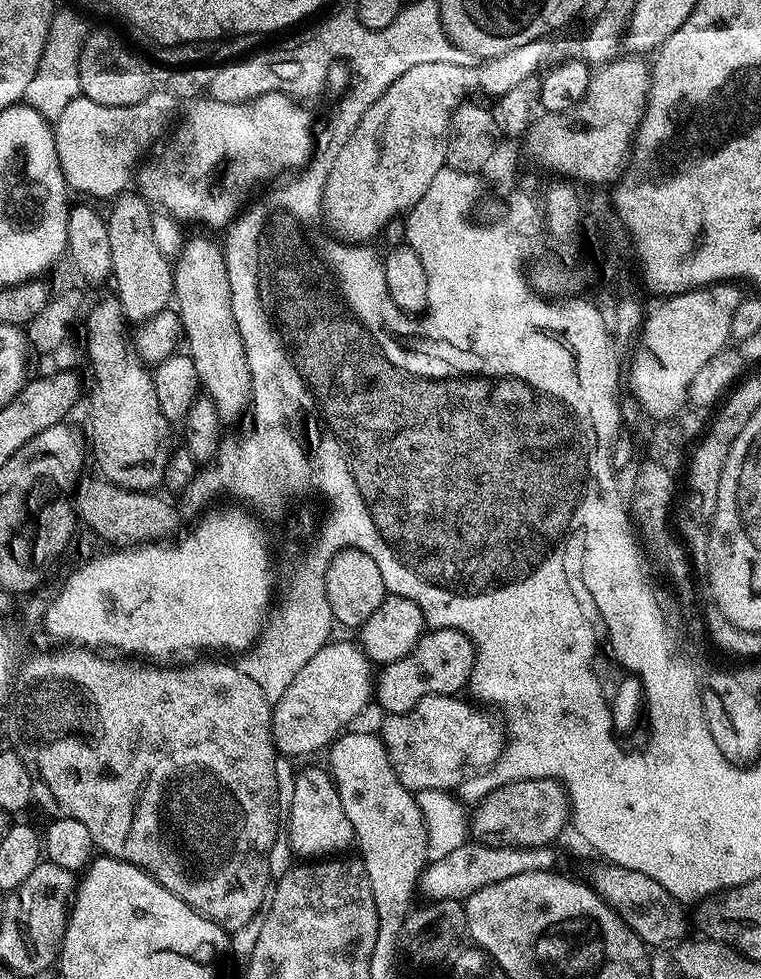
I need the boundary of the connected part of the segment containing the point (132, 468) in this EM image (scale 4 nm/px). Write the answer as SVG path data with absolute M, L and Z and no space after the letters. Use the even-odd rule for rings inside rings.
M115 298L109 300L100 300L88 312L88 342L86 341L86 360L92 363L92 372L96 375L96 385L92 388L92 401L88 404L88 426L92 430L90 432L90 452L96 455L96 464L100 467L99 475L107 480L109 484L117 484L119 488L125 488L131 492L150 492L159 489L164 483L164 475L166 474L167 464L174 453L174 445L172 446L172 428L173 421L166 418L166 414L162 414L162 406L158 406L158 390L153 373L149 371L143 360L136 355L135 351L130 347L130 340L124 337L124 324L126 325L126 317L120 301Z

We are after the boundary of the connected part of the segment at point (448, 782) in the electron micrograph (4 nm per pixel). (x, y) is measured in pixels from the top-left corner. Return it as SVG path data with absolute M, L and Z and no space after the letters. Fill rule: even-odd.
M427 696L409 712L391 713L384 729L379 729L378 735L384 741L394 774L398 774L402 786L413 793L435 788L455 790L462 781L487 772L502 754L506 736L497 721L495 724L487 716L489 713L475 703L460 699L464 698Z

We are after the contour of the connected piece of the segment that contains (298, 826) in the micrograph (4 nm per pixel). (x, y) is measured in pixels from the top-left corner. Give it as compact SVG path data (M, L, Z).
M323 767L308 768L300 773L293 786L290 798L290 812L286 814L286 836L291 848L302 858L326 858L349 848L355 841L353 826L342 807L331 773Z

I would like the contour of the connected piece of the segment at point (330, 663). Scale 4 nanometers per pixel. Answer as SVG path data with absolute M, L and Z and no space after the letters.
M344 640L338 641L337 644L327 643L306 662L298 674L294 675L294 680L290 682L280 700L274 704L272 742L281 757L308 756L319 748L327 749L332 741L351 725L348 723L367 706L368 700L370 704L374 696L374 668L365 656L363 648L352 644L347 644Z

